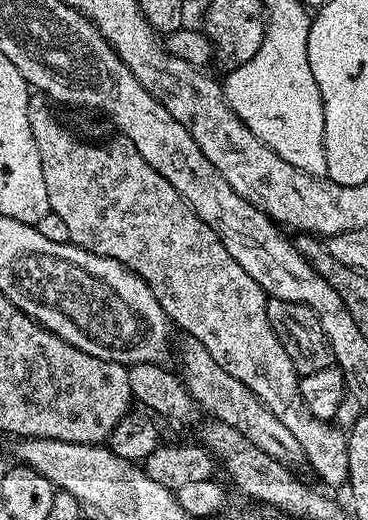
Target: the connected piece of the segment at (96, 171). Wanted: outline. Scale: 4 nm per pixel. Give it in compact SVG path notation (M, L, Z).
M41 94L30 95L28 118L31 120L32 135L35 136L36 147L39 148L40 164L43 166L43 180L47 185L47 198L50 213L62 217L67 224L69 241L92 254L107 256L111 260L119 260L119 264L135 272L151 288L155 300L167 312L170 323L177 326L188 337L193 338L223 368L223 372L231 372L235 380L239 380L291 431L291 436L299 440L299 448L303 448L305 460L309 468L313 468L318 478L329 486L344 487L349 481L349 465L347 464L348 437L336 430L333 422L324 422L315 416L303 404L301 395L301 378L295 364L291 364L291 356L283 352L283 344L279 344L279 336L271 328L271 320L267 320L267 295L235 264L231 252L223 248L217 233L189 207L139 156L139 148L125 142L113 142L113 146L105 146L105 150L89 150L87 143L77 146L77 142L69 142L61 130L47 122L43 113Z

